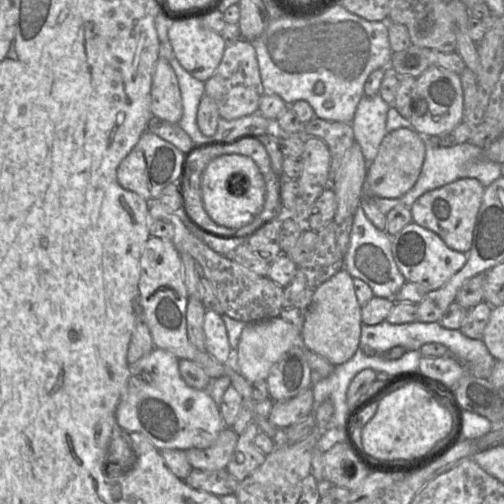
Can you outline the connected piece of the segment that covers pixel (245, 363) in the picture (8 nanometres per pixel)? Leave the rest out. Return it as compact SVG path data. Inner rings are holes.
M280 316L247 323L237 346L237 370L249 382L265 381L273 367L293 347L303 346L302 331Z

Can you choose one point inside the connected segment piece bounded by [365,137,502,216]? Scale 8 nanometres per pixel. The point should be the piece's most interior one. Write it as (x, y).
(442, 165)

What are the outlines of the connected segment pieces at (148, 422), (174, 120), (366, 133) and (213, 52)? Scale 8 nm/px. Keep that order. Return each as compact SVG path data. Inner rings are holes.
M154 348L135 363L129 364L130 375L115 412L118 426L126 432L144 435L158 450L190 448L204 449L211 446L225 427L220 407L204 389L188 386L179 372L179 359L171 352Z
M161 57L153 72L151 112L153 116L172 124L178 124L183 114L177 77L169 62Z
M378 93L371 97L364 95L355 111L351 125L354 132L355 142L360 146L366 161L366 171L368 166L376 158L379 146L383 138L386 136L386 119L389 108L390 105L386 103Z
M188 19L170 23L168 37L175 57L185 71L202 82L214 74L226 48L220 33L208 28L200 19Z

